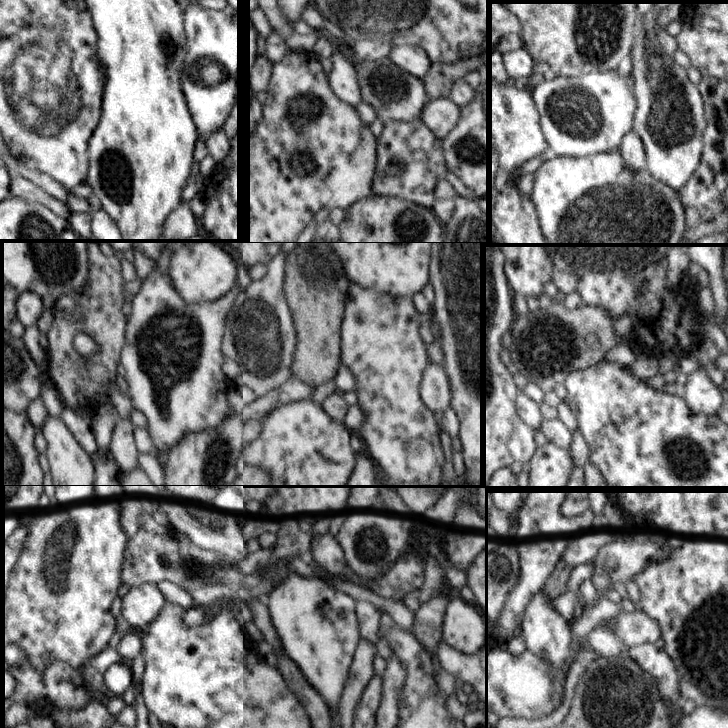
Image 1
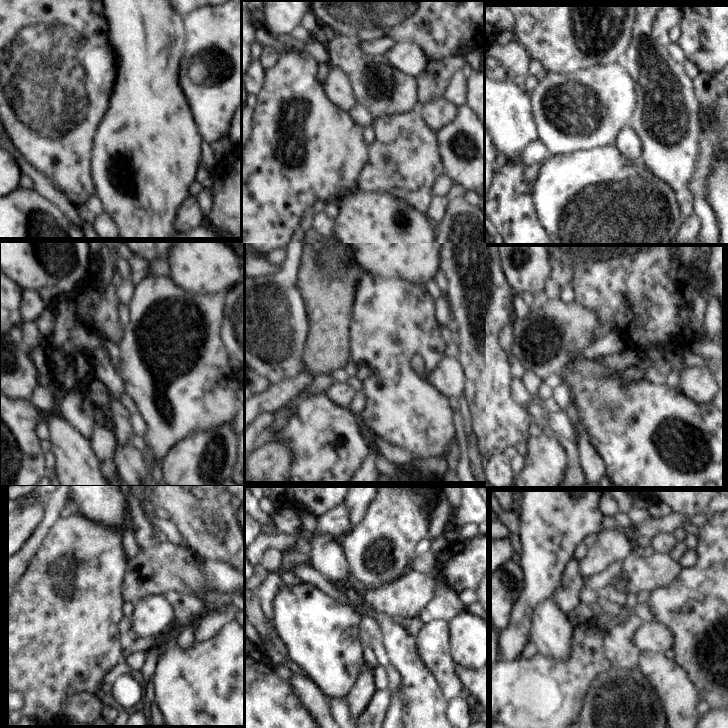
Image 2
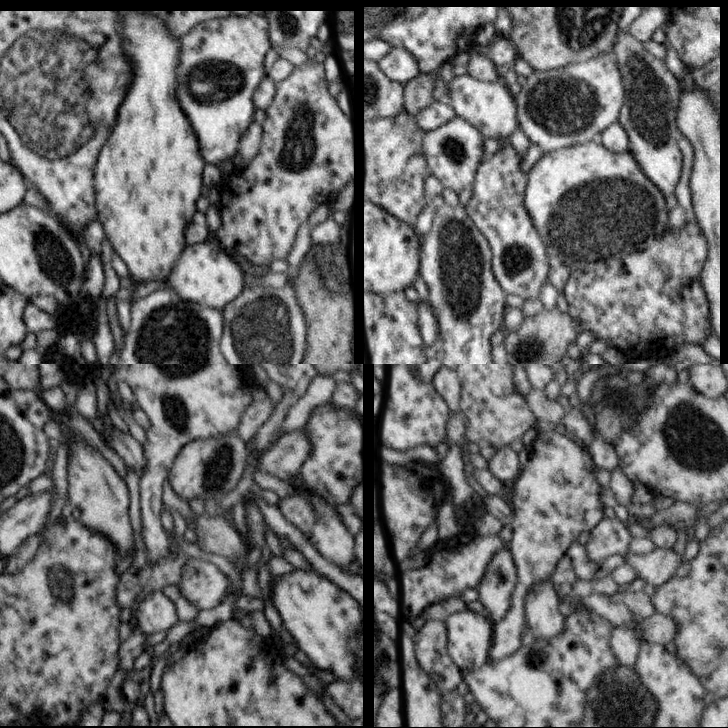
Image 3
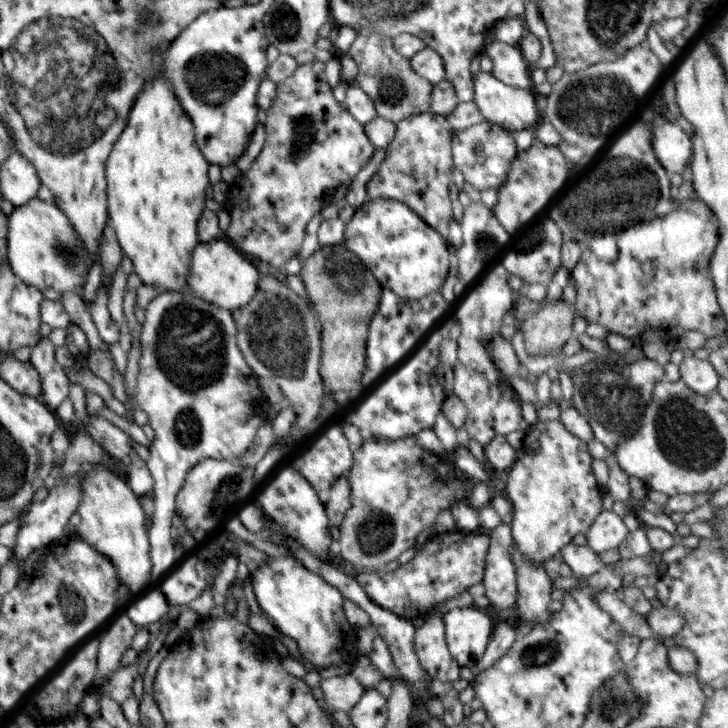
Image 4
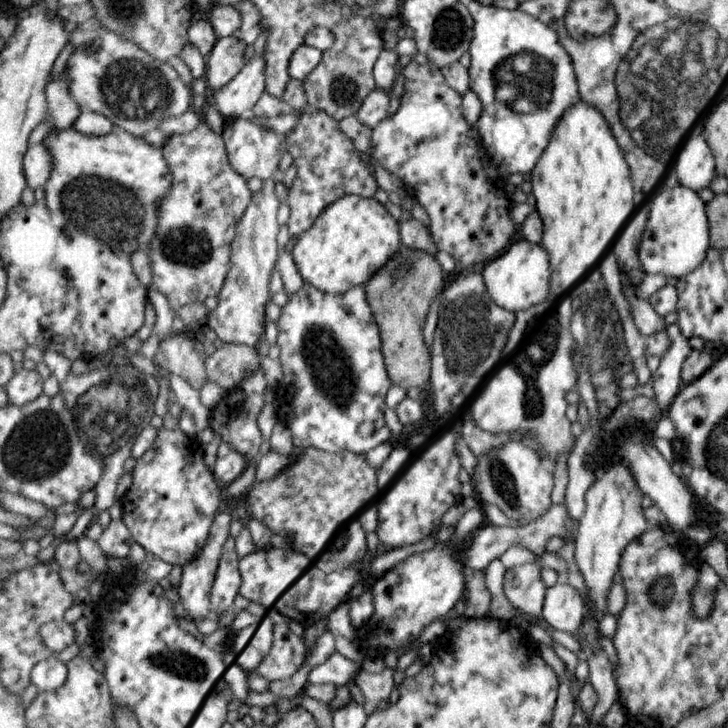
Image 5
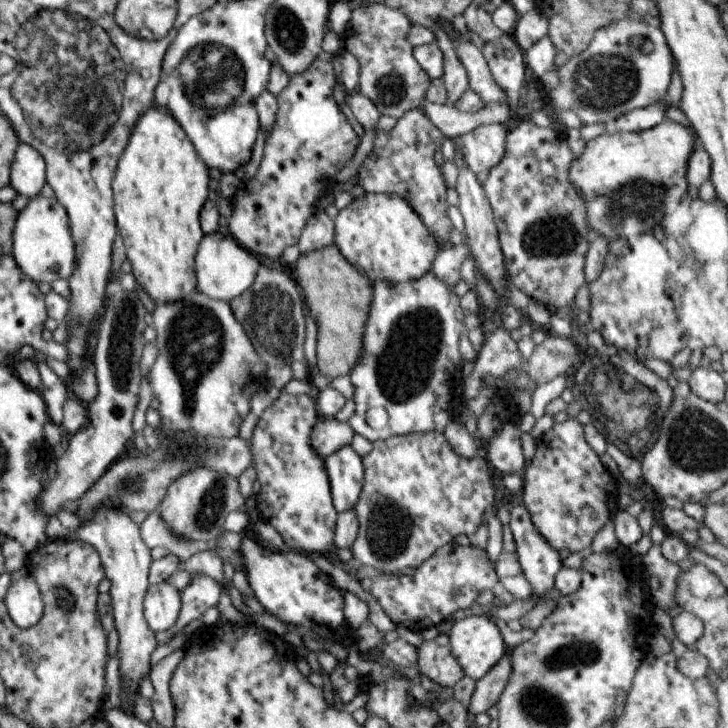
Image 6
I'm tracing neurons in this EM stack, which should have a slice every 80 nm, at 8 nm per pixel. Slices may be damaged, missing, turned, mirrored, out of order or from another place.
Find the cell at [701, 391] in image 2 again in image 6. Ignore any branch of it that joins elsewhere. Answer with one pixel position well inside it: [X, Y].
[706, 383]

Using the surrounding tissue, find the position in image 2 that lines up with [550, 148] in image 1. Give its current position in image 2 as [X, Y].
[544, 147]

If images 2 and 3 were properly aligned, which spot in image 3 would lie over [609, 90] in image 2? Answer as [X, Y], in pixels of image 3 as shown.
[593, 90]

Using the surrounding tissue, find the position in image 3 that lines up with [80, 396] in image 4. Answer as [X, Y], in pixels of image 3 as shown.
[78, 387]

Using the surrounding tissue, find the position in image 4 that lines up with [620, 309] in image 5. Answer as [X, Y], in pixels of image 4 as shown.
[102, 325]

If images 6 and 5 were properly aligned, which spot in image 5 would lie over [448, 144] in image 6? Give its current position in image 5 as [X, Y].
[283, 147]

